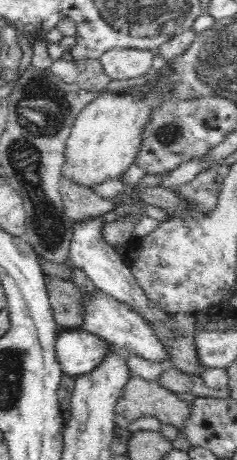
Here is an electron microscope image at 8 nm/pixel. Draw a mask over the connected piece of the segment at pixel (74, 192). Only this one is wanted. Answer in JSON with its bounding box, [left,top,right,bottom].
[59,174,117,222]

